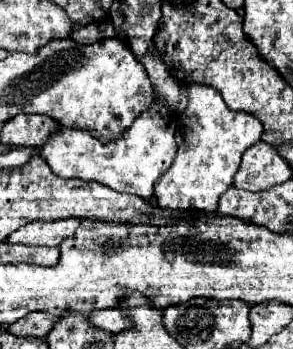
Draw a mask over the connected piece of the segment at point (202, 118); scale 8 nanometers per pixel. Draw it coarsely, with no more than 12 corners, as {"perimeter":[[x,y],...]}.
{"perimeter":[[188,89],[162,209],[214,213],[264,129],[216,89]]}

